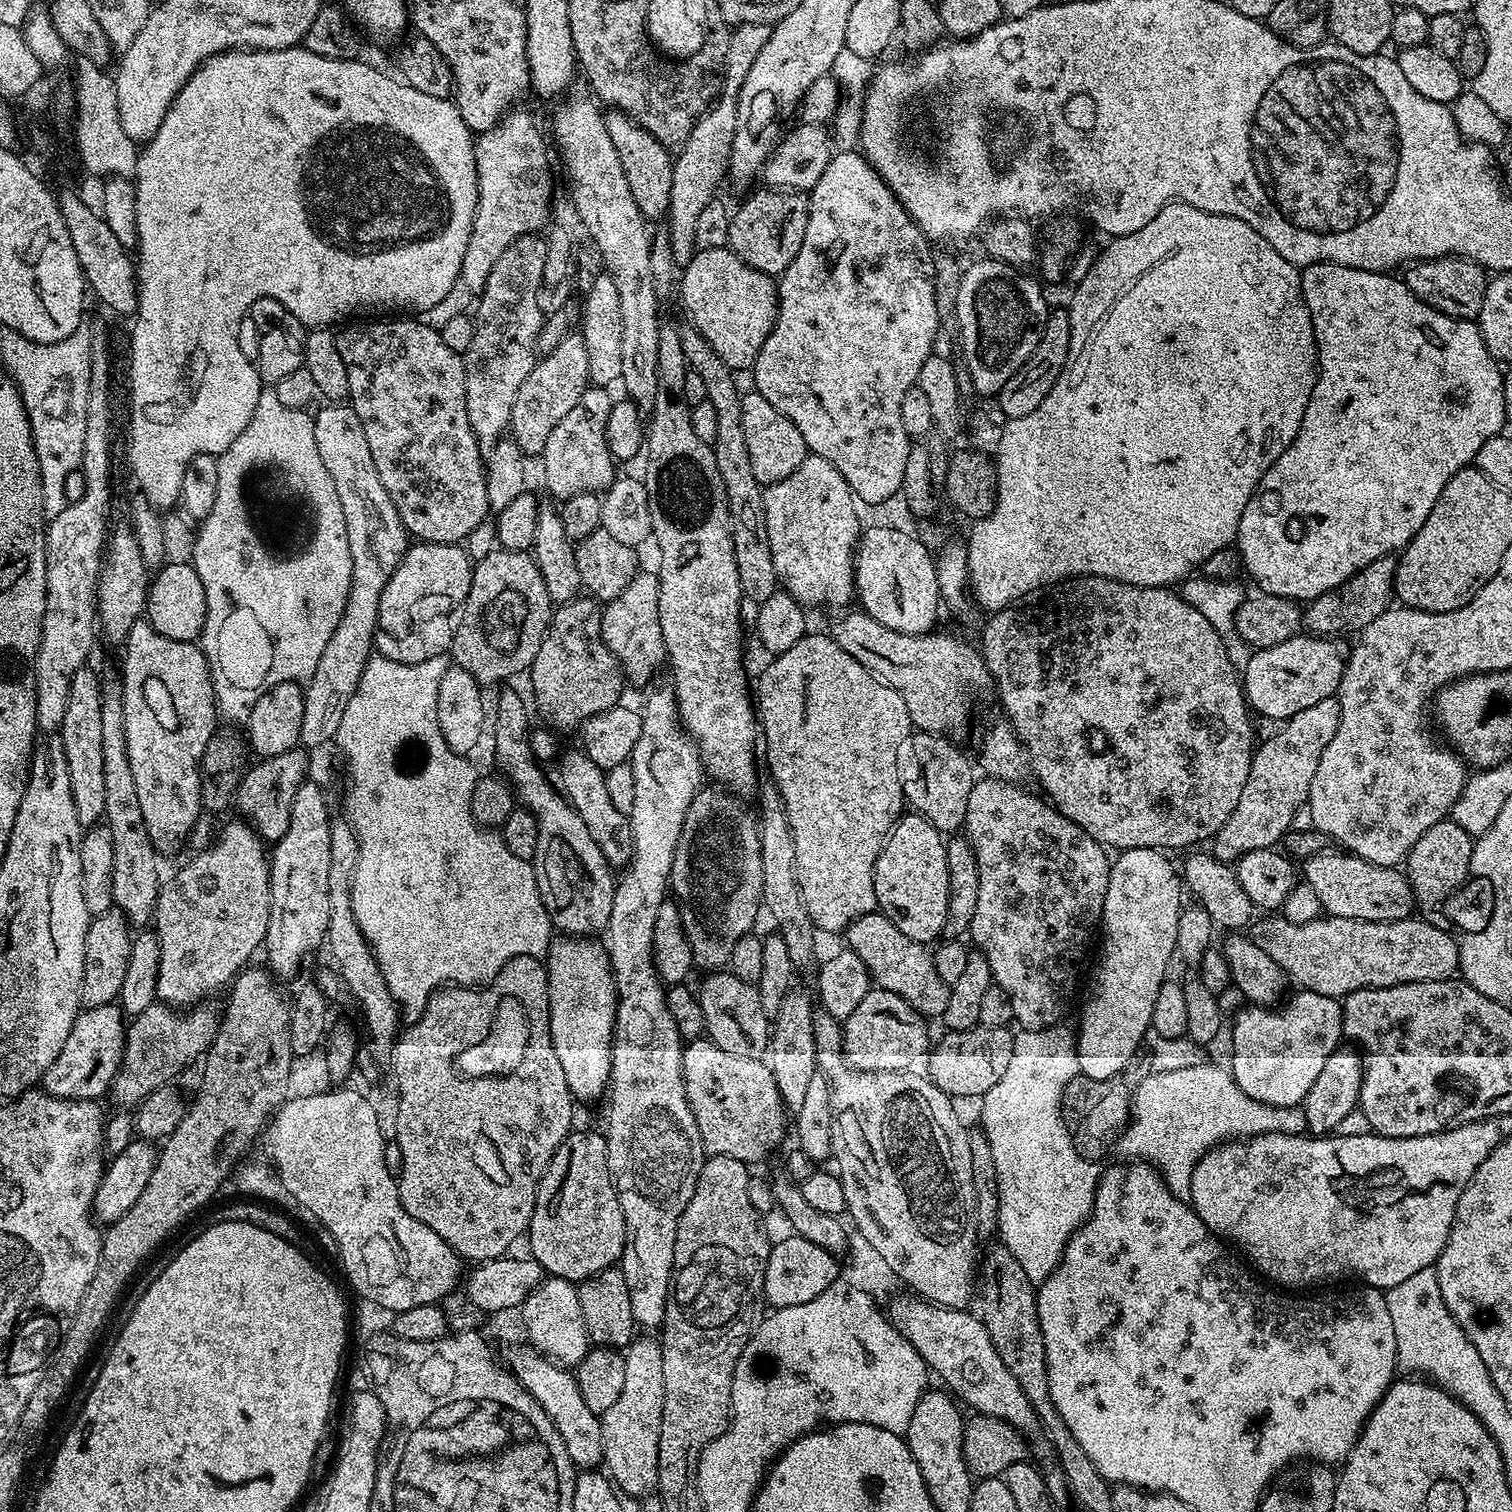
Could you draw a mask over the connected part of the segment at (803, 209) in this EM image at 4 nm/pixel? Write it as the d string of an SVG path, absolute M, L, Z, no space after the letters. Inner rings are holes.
M764 190L756 192L740 209L731 213L730 234L727 247L742 262L762 270L767 276L779 277L794 262L798 250L802 250L802 238L806 238L808 221L808 196L791 190Z

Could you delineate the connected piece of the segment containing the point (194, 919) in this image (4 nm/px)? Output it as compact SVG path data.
M239 823L226 825L220 837L205 852L198 853L189 864L182 865L172 880L165 879L156 898L154 931L160 947L156 999L177 1010L191 1009L211 992L227 989L251 961L248 959L259 948L261 951L268 933L272 909L268 873L270 852L251 824Z

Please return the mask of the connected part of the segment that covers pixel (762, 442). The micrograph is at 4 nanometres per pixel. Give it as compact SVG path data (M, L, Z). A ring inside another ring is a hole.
M745 391L741 398L742 427L746 436L746 447L750 454L751 469L762 486L782 482L782 478L790 478L798 466L808 457L809 450L802 434L798 434L798 426L786 418L758 391Z

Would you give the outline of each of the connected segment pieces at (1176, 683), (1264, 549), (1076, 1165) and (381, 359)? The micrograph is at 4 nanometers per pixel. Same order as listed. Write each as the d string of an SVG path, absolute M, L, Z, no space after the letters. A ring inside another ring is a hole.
M1078 576L1055 585L1054 590L1041 604L1033 608L1009 606L993 612L984 624L984 665L988 668L991 683L996 684L1000 704L1004 707L1007 723L1024 745L1028 753L1031 775L1036 775L1040 788L1045 792L1053 808L1061 812L1071 824L1076 824L1090 838L1094 838L1105 849L1125 848L1184 848L1200 846L1211 841L1218 830L1234 814L1246 778L1250 778L1252 765L1252 720L1250 705L1242 687L1242 676L1230 662L1224 639L1180 597L1179 591L1171 587L1143 588L1130 586L1101 576Z
M1341 264L1307 265L1300 273L1302 298L1310 310L1312 329L1316 335L1316 358L1318 371L1316 385L1310 394L1306 414L1302 414L1302 426L1290 446L1262 474L1246 510L1242 510L1242 522L1238 522L1238 534L1234 547L1242 557L1242 568L1260 583L1259 591L1269 596L1281 596L1287 600L1307 602L1345 584L1351 576L1358 574L1370 562L1383 556L1399 553L1422 530L1422 522L1430 518L1438 494L1458 474L1458 470L1469 467L1475 461L1482 442L1501 435L1505 431L1504 418L1504 372L1501 365L1486 350L1486 342L1476 320L1455 320L1452 316L1434 310L1422 302L1406 287L1403 279L1388 272L1358 270Z
M1058 1023L1042 1030L1017 1031L1012 1037L1014 1054L1010 1054L1010 1067L1002 1078L998 1078L995 1086L990 1086L980 1108L979 1127L988 1139L994 1170L998 1170L998 1240L1010 1250L1010 1254L1014 1254L1014 1258L1018 1258L1030 1282L1037 1286L1043 1284L1060 1264L1068 1239L1092 1213L1096 1186L1102 1175L1093 1161L1085 1160L1078 1154L1068 1133L1068 1120L1062 1111L1070 1085L1080 1076L1076 1038L1073 1029L1064 1027L1063 1023Z
M376 318L373 324L352 324L344 328L336 336L338 354L342 354L342 363L346 365L346 378L350 378L348 400L354 414L358 414L358 422L362 422L362 430L366 434L366 442L370 445L370 455L374 457L374 466L378 470L378 478L382 478L382 486L386 486L386 494L390 494L390 502L394 502L394 510L398 510L398 518L402 518L404 529L409 537L417 541L430 543L459 545L467 541L470 530L489 517L490 509L486 496L486 460L480 455L480 447L474 438L474 430L470 430L470 418L466 414L466 374L464 358L461 353L450 350L446 342L442 342L437 329L420 323L416 318Z

